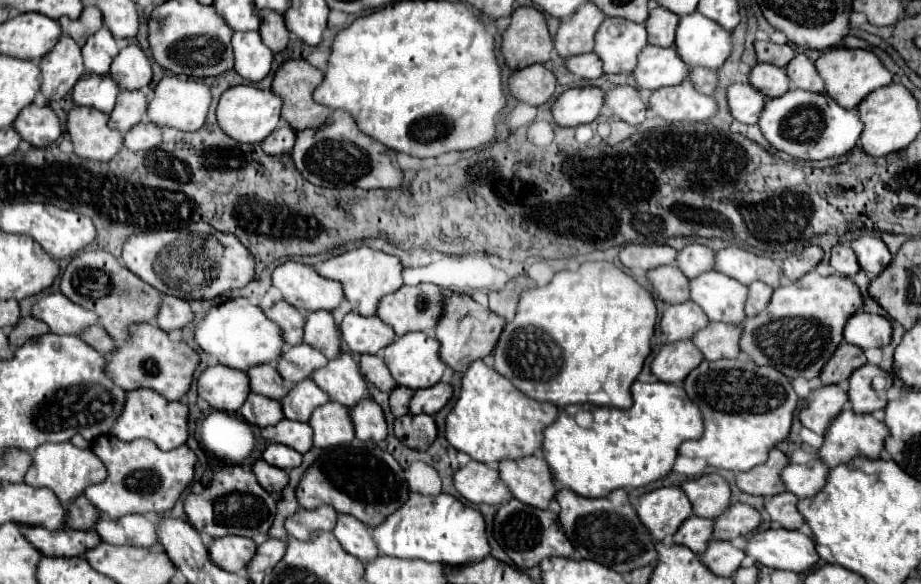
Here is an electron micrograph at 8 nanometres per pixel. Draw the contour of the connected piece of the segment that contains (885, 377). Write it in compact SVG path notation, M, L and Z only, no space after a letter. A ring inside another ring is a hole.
M867 363L849 377L849 403L857 413L873 413L887 407L887 391L893 385L893 375Z

